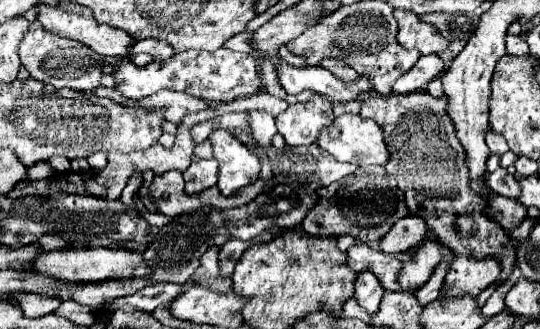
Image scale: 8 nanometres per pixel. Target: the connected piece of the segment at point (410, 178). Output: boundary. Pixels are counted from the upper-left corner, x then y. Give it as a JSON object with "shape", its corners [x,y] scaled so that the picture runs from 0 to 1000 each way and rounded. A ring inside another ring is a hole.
{"shape":[[[770,277],[759,289],[719,289],[719,295],[689,289],[670,307],[667,356],[693,362],[707,386],[711,429],[722,459],[719,495],[711,508],[715,508],[715,526],[726,532],[737,550],[737,568],[748,581],[759,647],[789,660],[789,678],[796,678],[796,702],[811,720],[811,733],[819,745],[837,757],[844,775],[915,775],[915,781],[930,787],[930,848],[922,854],[922,860],[930,860],[933,848],[941,848],[941,836],[948,824],[948,799],[956,787],[956,775],[941,775],[941,769],[956,769],[956,757],[948,751],[944,720],[933,708],[933,696],[922,690],[922,678],[915,684],[911,666],[904,666],[896,599],[885,593],[870,568],[874,538],[870,538],[870,520],[867,520],[867,502],[859,483],[863,477],[859,447],[848,435],[844,386],[826,337],[826,319],[830,319],[826,289],[800,295],[793,277]]]}

